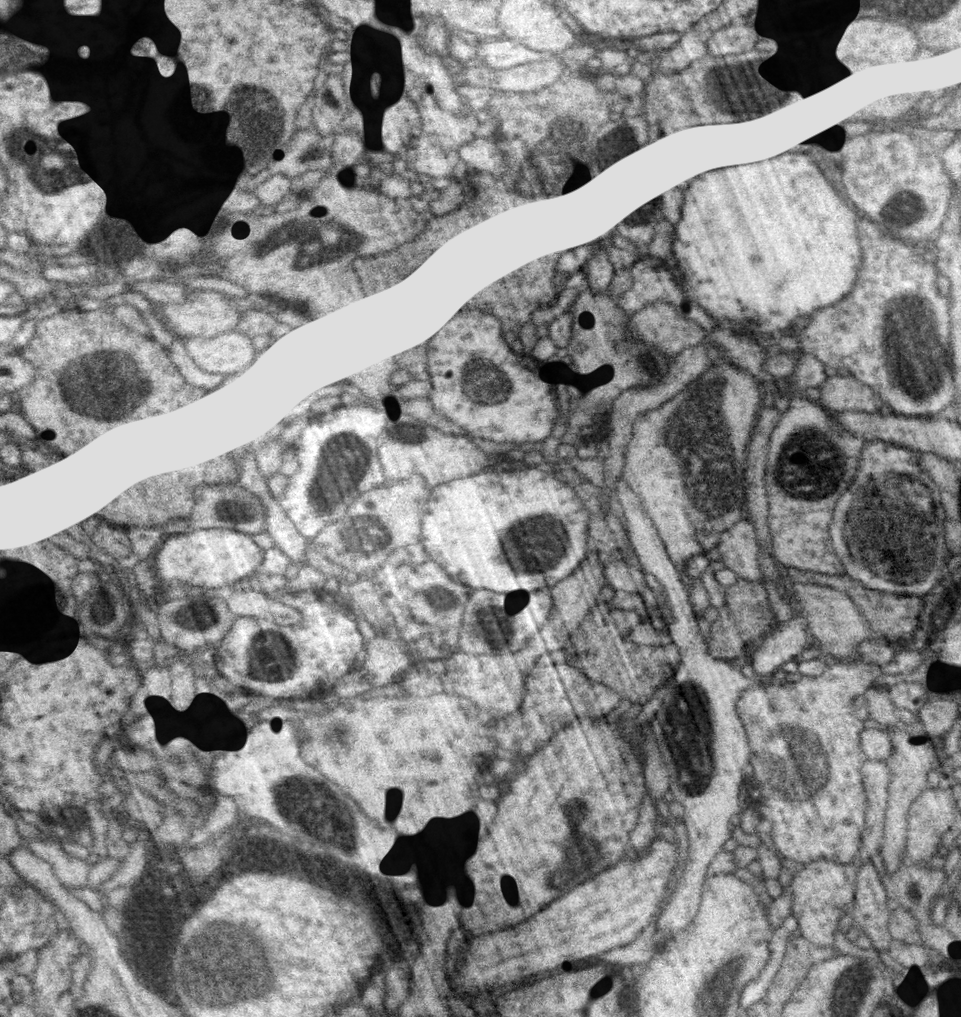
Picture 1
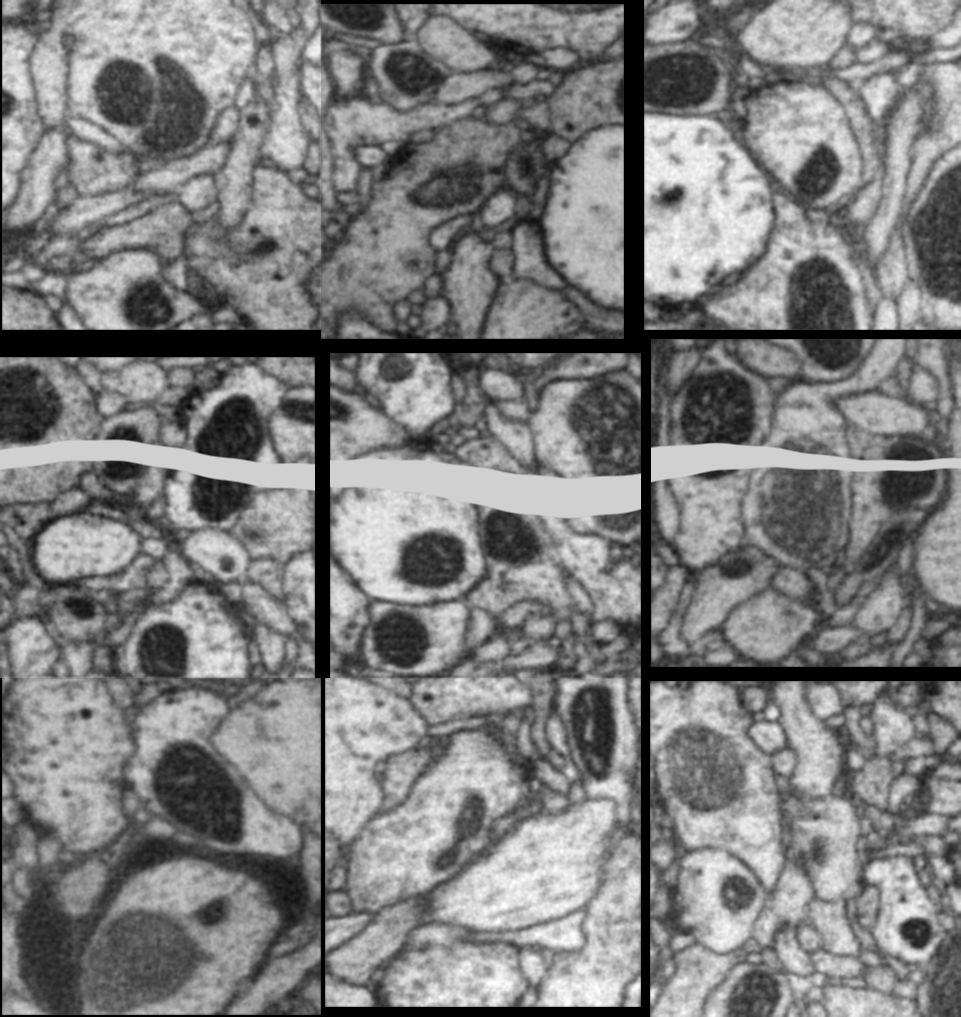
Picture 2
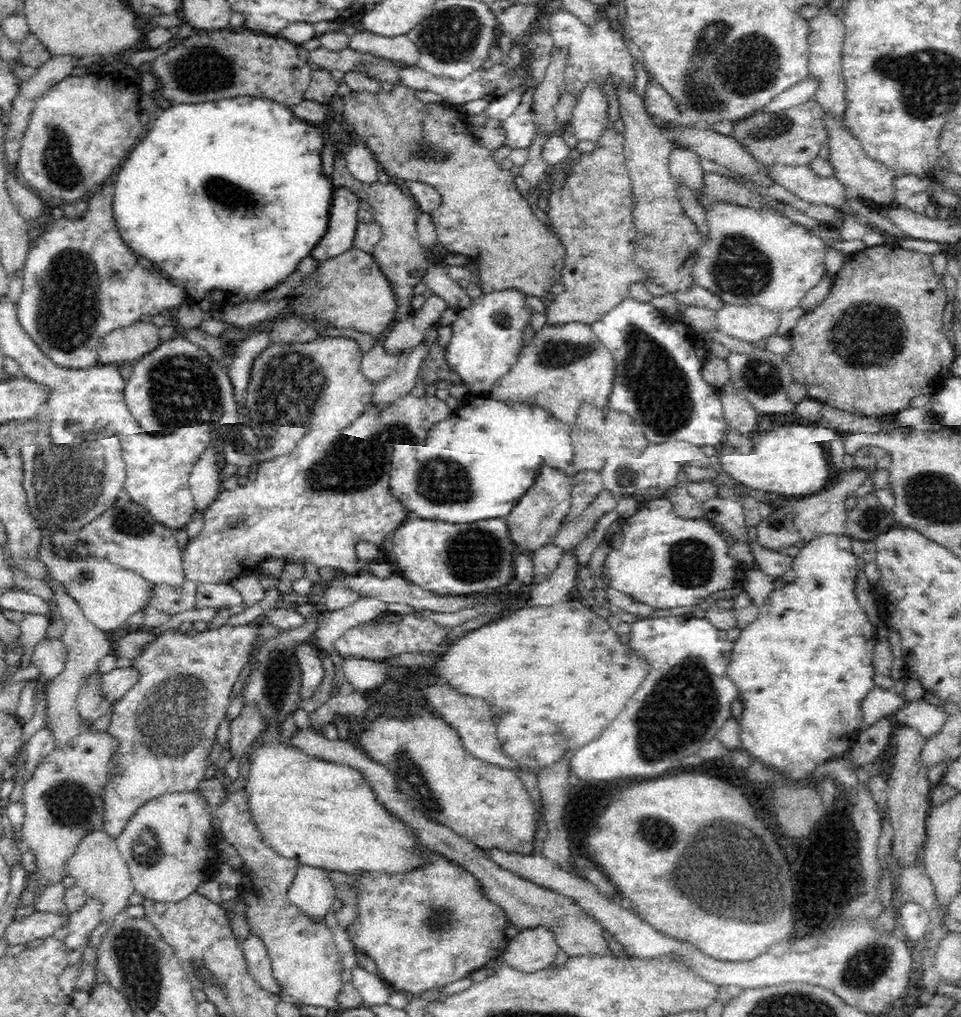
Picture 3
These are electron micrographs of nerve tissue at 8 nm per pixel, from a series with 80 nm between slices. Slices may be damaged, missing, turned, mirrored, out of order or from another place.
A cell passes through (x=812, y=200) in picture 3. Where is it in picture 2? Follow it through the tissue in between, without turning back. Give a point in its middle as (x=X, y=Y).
(x=86, y=211)

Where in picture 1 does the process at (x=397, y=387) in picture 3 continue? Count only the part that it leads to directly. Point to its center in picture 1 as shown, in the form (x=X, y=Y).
(x=699, y=735)

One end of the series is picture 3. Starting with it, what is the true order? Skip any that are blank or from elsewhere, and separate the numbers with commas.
3, 2, 1

